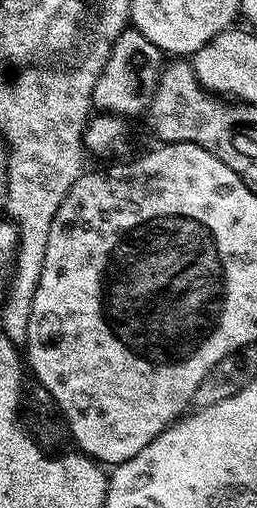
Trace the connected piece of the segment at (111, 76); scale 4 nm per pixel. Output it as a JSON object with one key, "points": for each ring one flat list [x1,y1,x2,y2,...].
{"points":[[127,29,115,41,111,49,111,57,107,57,107,65,103,65,103,73,99,73,99,81,95,81,93,90,93,107,107,115,144,116,149,110,153,95,161,80,163,70,163,53,143,33]]}

